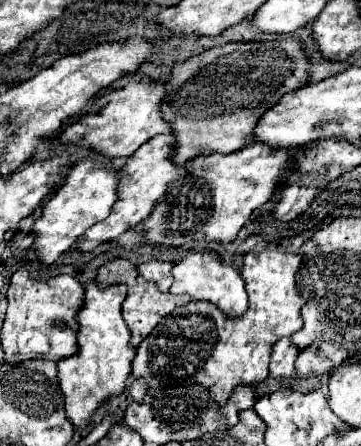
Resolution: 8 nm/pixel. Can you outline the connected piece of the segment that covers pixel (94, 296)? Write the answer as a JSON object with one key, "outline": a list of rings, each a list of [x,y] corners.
{"outline":[[[98,280],[84,286],[84,304],[76,314],[78,322],[78,352],[58,360],[58,382],[66,400],[66,416],[74,426],[86,426],[94,410],[106,398],[120,394],[130,374],[134,348],[130,346],[130,330],[122,318],[122,302],[126,298],[126,284],[110,284],[100,288]]]}

